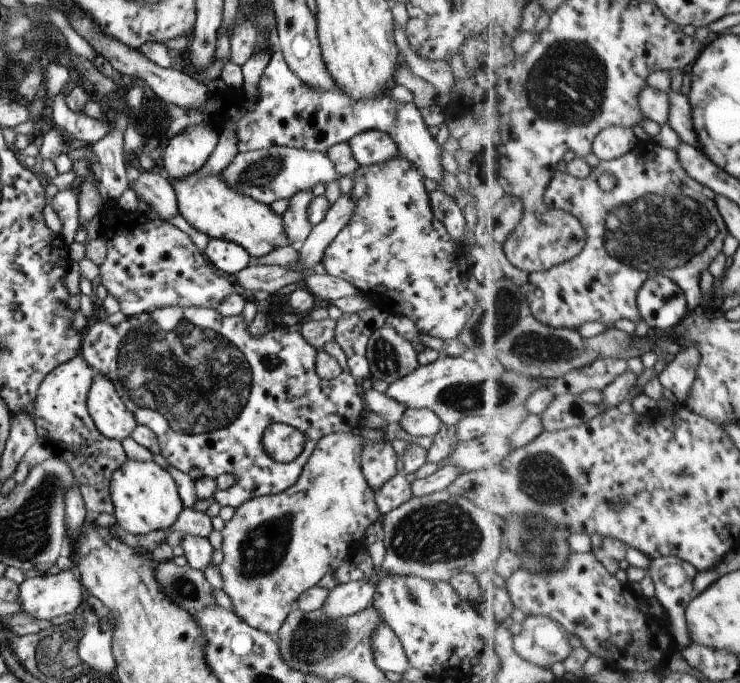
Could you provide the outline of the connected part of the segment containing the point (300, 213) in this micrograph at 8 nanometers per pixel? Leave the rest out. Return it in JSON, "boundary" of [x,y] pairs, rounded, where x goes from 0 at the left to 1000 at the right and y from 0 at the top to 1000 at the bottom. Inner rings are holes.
{"boundary":[[[422,278],[401,280],[391,290],[389,305],[381,315],[389,357],[403,367],[411,360],[411,353],[416,348],[422,334],[416,322],[416,302],[424,288]]]}

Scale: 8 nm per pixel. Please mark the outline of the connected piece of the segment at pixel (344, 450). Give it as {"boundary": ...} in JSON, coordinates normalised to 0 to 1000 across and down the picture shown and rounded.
{"boundary":[[[482,631],[454,633],[436,638],[432,647],[430,647],[428,654],[424,656],[422,668],[419,668],[414,679],[411,679],[408,691],[403,703],[397,707],[397,712],[388,714],[378,723],[342,729],[331,735],[318,747],[314,760],[305,764],[305,770],[299,779],[301,782],[299,804],[303,818],[300,820],[300,826],[295,829],[295,835],[297,835],[300,849],[303,851],[301,864],[314,880],[316,896],[322,900],[322,905],[330,908],[330,911],[341,917],[341,919],[358,925],[372,934],[378,918],[384,914],[386,902],[392,899],[392,895],[400,890],[403,873],[405,873],[408,867],[414,867],[418,861],[427,858],[432,852],[432,848],[438,846],[443,837],[446,837],[446,840],[453,840],[457,832],[465,826],[465,821],[477,811],[476,799],[481,796],[486,788],[492,788],[495,776],[514,760],[515,754],[507,735],[507,723],[503,720],[503,714],[497,712],[488,690],[486,671],[489,671],[489,656],[492,656],[489,647],[492,647],[492,641],[482,635]]]}

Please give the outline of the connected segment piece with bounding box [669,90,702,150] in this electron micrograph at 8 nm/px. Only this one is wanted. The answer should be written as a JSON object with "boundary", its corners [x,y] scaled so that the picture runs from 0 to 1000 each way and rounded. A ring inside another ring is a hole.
{"boundary":[[[908,132],[905,143],[908,143],[908,167],[905,167],[904,180],[911,186],[911,190],[916,192],[927,211],[949,220],[949,211],[943,205],[943,193],[941,193],[938,158],[935,158],[932,142],[920,138],[919,133]]]}

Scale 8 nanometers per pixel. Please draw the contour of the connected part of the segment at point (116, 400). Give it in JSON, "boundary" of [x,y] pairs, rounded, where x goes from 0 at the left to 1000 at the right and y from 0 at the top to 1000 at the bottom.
{"boundary":[[[132,548],[119,571],[118,597],[132,633],[149,644],[165,647],[186,624],[180,603],[165,589],[154,562]]]}

